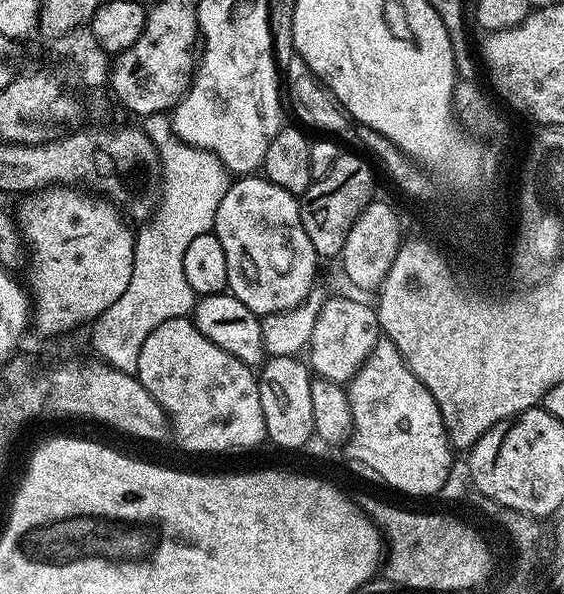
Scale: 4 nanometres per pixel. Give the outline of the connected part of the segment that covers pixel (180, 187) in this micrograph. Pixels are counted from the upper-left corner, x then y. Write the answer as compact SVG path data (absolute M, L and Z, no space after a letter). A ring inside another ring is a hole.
M148 113L142 118L141 128L144 133L147 134L149 140L157 155L159 156L159 167L161 170L161 184L159 186L159 199L155 206L154 213L147 218L145 224L142 226L143 230L138 230L135 233L135 254L133 255L133 275L129 275L129 287L125 287L125 292L122 293L121 299L117 299L117 303L113 303L113 307L109 307L99 317L96 317L91 329L91 345L96 349L98 356L107 364L112 365L114 369L120 369L123 373L129 373L132 375L137 374L137 359L141 355L141 343L145 343L145 339L149 339L149 335L153 331L157 331L157 327L161 327L161 323L165 323L169 319L177 319L178 317L187 317L195 308L195 302L197 300L197 294L189 287L189 279L185 279L185 267L183 266L183 260L185 259L185 250L189 247L189 243L193 243L193 239L197 239L197 235L205 235L212 232L214 227L214 215L217 211L217 207L221 204L221 199L225 198L225 193L229 191L233 177L228 173L227 169L221 163L221 159L217 159L209 151L204 149L198 149L193 147L189 143L184 141L176 135L171 129L171 118L167 113Z

